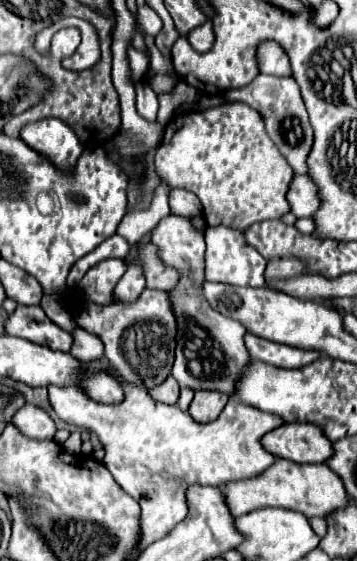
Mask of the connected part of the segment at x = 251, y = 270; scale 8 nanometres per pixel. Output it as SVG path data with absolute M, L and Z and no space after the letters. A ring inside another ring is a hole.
M207 228L205 232L205 280L209 282L223 282L223 284L233 284L233 286L251 286L251 288L259 288L265 286L265 266L267 262L263 260L263 256L259 256L259 252L255 252L255 248L251 248L245 242L245 236L239 230L231 230L231 228Z

